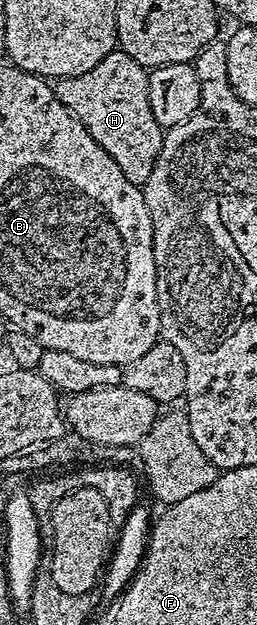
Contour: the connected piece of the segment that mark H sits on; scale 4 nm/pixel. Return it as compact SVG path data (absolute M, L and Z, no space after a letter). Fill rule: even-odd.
M113 51L102 63L90 67L90 71L61 77L54 85L57 99L90 131L94 143L122 167L122 175L126 175L130 183L141 187L150 179L150 171L154 171L165 135L158 119L154 119L154 111L150 111L148 74L149 70L140 65L138 59L130 59L123 51Z

